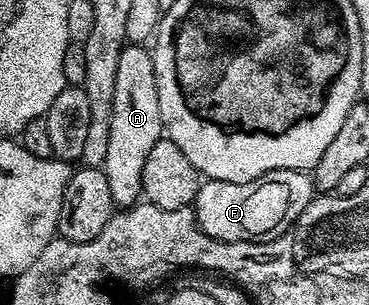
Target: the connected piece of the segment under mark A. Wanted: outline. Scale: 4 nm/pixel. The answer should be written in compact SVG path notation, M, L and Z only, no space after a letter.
M128 43L117 58L117 83L113 86L113 118L109 122L109 150L105 150L103 173L109 182L109 194L120 209L140 203L143 194L143 167L149 150L164 139L163 115L155 63L146 47Z

